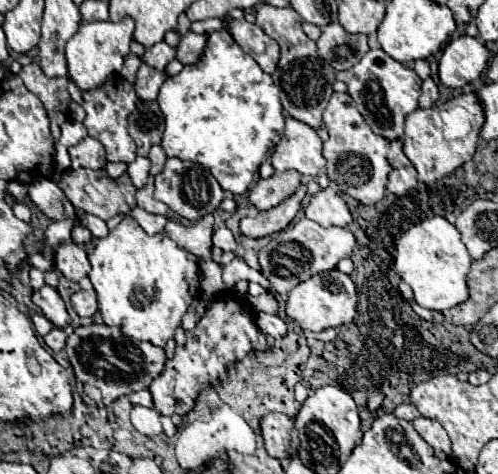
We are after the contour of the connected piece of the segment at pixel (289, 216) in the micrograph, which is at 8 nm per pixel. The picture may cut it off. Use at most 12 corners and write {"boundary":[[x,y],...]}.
{"boundary":[[307,187],[281,205],[241,219],[241,233],[257,239],[283,231],[299,213]]}

